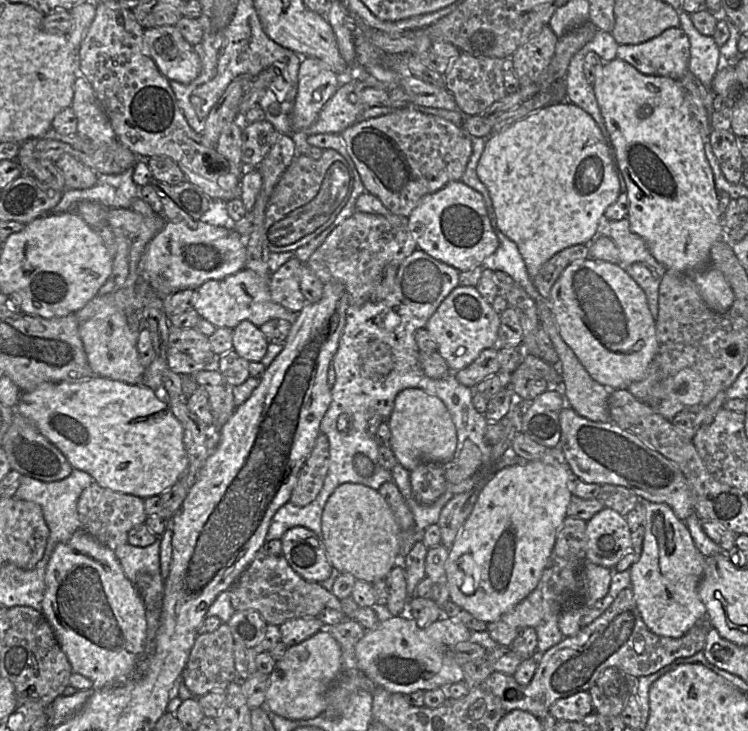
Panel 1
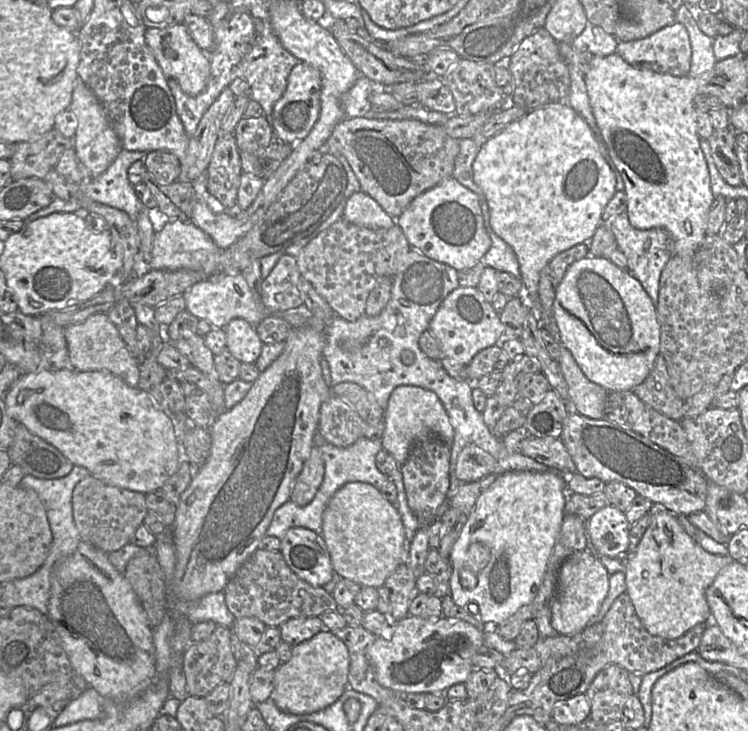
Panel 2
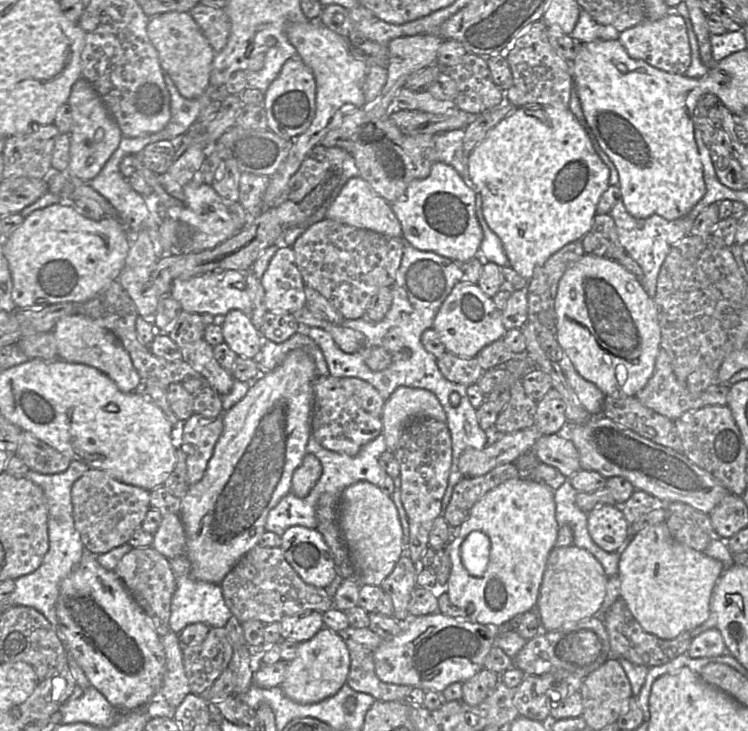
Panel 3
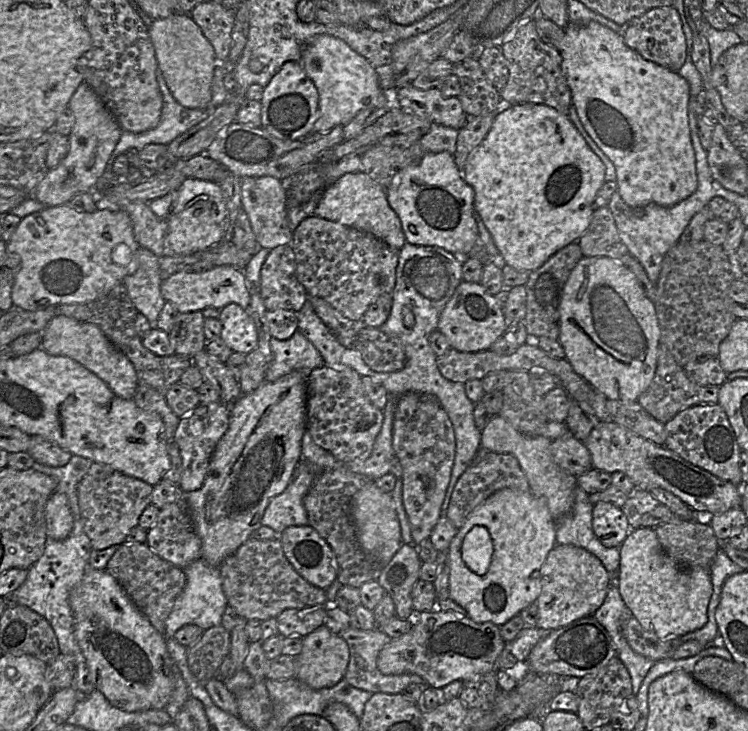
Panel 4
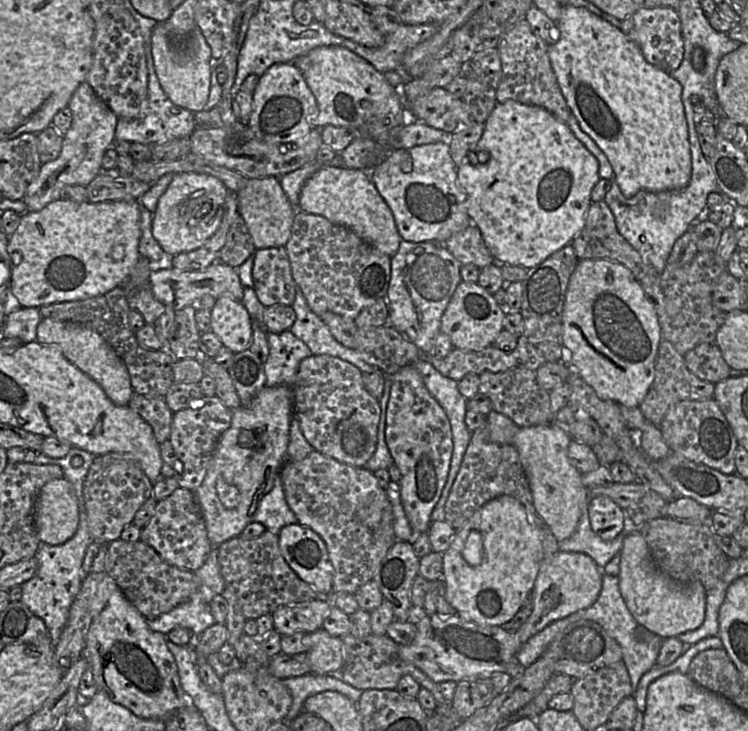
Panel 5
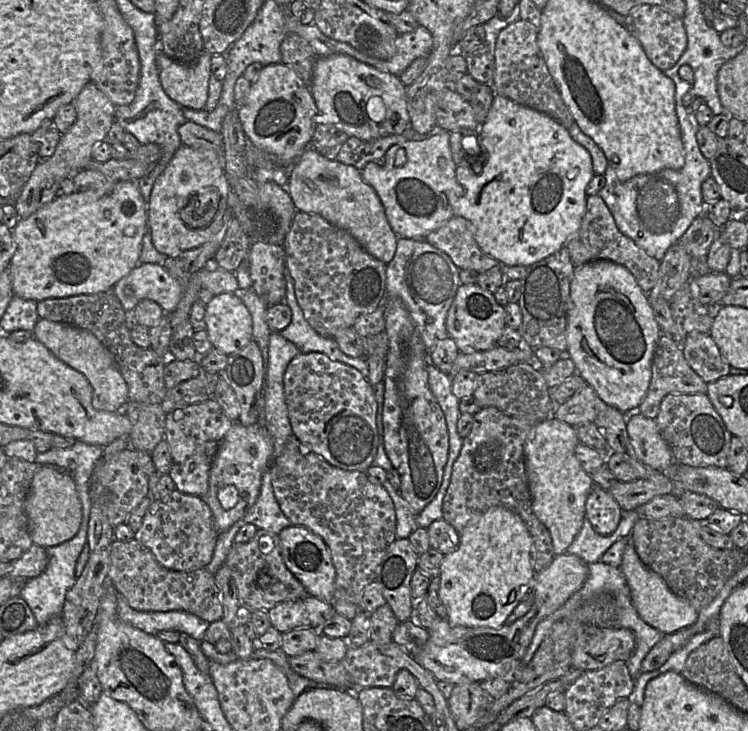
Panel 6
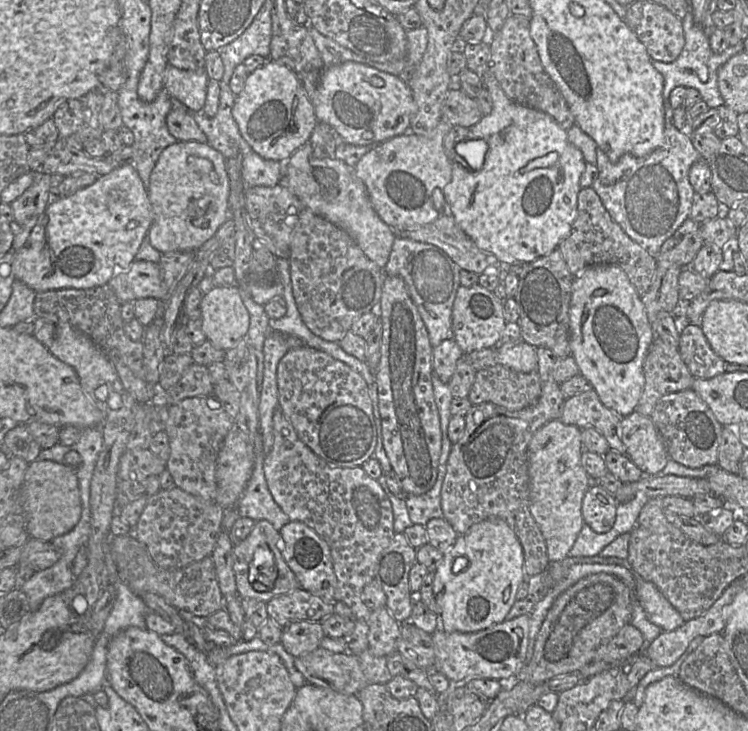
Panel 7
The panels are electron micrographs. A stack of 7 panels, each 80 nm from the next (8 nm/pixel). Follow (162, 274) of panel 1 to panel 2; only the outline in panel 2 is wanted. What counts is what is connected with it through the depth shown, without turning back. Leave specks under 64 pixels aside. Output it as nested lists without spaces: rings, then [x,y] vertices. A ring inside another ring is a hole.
[[[168,219],[153,239],[150,269],[201,269],[210,254],[221,249],[193,223]]]

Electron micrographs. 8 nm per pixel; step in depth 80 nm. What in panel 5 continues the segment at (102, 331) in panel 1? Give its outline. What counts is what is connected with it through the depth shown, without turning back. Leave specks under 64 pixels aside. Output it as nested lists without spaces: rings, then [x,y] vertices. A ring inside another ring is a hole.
[[[43,318],[37,327],[36,341],[46,345],[56,344],[66,359],[97,382],[115,405],[128,405],[134,391],[127,366],[97,331],[70,321]]]

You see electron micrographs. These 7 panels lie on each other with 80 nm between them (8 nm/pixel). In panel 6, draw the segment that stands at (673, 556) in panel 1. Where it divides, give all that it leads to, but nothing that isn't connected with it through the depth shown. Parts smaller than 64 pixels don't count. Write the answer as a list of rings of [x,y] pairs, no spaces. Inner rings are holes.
[[[631,541],[625,546],[620,569],[629,587],[633,606],[640,618],[648,625],[665,635],[675,633],[696,623],[699,612],[686,600],[675,595],[659,574],[643,564]]]

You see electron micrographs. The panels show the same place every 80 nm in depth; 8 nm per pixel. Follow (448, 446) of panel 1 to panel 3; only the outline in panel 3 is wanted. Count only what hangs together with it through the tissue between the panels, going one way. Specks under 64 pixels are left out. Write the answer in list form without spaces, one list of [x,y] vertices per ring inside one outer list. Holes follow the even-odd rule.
[[[398,387],[385,401],[381,414],[382,434],[388,451],[394,453],[406,425],[421,418],[447,421],[434,393],[421,388]]]

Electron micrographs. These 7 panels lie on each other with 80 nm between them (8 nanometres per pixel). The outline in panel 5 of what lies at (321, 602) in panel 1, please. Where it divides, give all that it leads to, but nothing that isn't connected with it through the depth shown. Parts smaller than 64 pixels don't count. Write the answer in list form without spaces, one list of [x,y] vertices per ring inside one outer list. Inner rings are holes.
[[[268,530],[250,540],[234,537],[222,543],[218,547],[218,563],[225,584],[232,587],[235,591],[245,619],[256,620],[262,615],[271,615],[279,606],[308,602],[319,597],[317,592],[308,583],[301,580],[289,567],[280,553],[278,535]]]

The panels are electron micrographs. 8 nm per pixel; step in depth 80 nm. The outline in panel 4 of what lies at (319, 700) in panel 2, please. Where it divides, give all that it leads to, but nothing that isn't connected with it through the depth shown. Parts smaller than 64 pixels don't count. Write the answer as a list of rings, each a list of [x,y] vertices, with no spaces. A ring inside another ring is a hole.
[[[322,625],[303,637],[295,678],[314,690],[331,688],[344,678],[348,662],[345,640]]]

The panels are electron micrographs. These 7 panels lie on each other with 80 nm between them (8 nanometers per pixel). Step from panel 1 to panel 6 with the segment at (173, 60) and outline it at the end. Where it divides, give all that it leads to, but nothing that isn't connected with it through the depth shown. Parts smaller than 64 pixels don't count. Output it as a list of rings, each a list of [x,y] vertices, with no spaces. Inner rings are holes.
[[[203,50],[192,65],[182,65],[157,51],[156,65],[164,92],[182,107],[203,110],[209,93],[212,55]]]

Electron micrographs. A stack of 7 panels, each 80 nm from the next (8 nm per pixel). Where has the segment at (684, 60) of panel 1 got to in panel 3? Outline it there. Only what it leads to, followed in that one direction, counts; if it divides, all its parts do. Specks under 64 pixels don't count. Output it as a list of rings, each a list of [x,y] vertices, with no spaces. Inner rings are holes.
[[[669,13],[657,21],[645,19],[621,32],[618,40],[631,58],[643,60],[649,65],[671,74],[684,75],[691,63],[691,47],[686,24],[679,14]]]

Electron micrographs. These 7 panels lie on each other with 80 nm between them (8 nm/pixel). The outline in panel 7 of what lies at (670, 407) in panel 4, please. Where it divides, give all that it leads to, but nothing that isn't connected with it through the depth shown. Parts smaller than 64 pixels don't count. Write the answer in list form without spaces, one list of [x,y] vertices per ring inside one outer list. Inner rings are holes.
[[[655,338],[644,362],[645,387],[636,410],[651,416],[660,398],[691,390],[695,377],[680,356],[679,348]]]

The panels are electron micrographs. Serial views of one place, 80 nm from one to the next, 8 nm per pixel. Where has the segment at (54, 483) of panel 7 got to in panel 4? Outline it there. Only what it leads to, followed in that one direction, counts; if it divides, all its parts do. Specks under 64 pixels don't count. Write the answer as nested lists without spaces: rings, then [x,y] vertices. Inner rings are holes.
[[[55,491],[46,503],[45,519],[48,537],[63,540],[72,531],[74,518],[71,513],[67,496]]]

